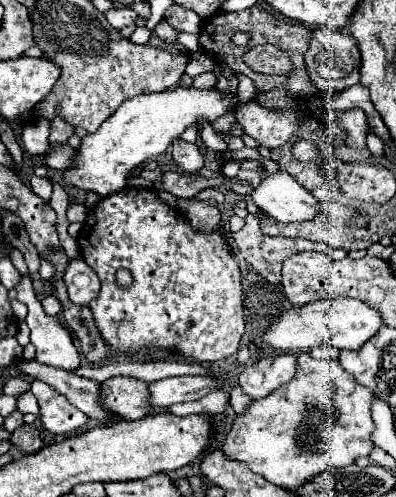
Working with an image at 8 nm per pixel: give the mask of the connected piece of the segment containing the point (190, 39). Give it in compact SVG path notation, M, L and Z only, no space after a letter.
M179 32L178 44L184 46L184 48L186 48L188 52L192 52L192 54L196 54L196 52L202 50L202 46L200 46L200 42L198 42L198 34L195 33Z

